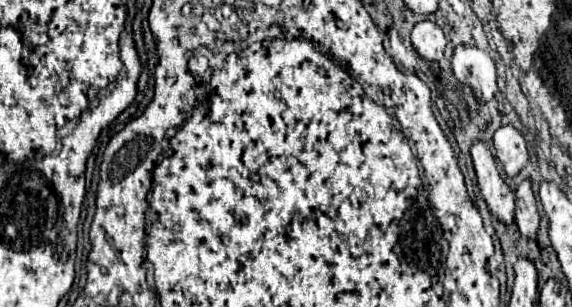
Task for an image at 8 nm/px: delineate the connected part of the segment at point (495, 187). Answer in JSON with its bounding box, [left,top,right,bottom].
[471,141,515,225]

